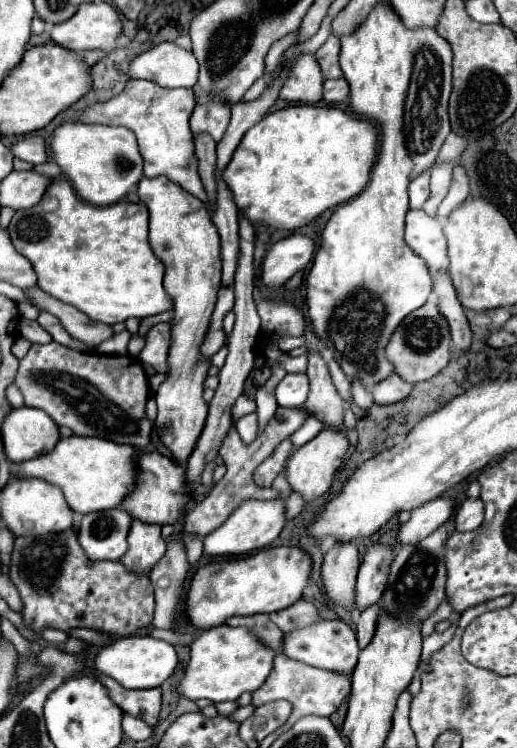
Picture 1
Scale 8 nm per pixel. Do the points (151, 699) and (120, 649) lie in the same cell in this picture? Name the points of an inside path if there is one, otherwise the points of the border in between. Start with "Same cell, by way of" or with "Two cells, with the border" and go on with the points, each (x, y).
Two cells, with the border (95, 676), (110, 676), (111, 678), (114, 678), (114, 681), (120, 682), (123, 686), (125, 686), (126, 689), (138, 690), (161, 687)

